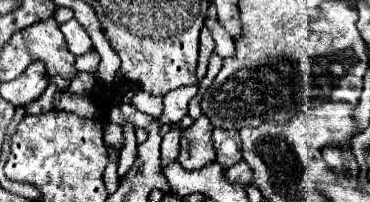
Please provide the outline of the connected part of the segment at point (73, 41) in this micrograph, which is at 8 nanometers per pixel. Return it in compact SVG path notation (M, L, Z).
M75 19L63 23L61 33L65 33L65 43L73 55L85 55L87 51L91 51L91 39Z

